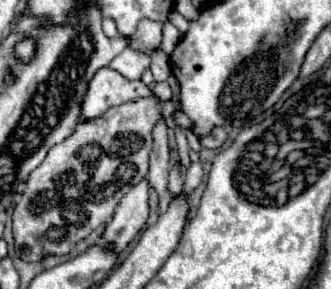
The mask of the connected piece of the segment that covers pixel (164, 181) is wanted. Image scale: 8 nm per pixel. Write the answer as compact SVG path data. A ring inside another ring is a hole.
M160 120L154 126L154 148L150 152L150 172L148 182L154 186L158 194L158 206L162 212L166 212L172 194L168 190L168 136L166 136L166 122Z

